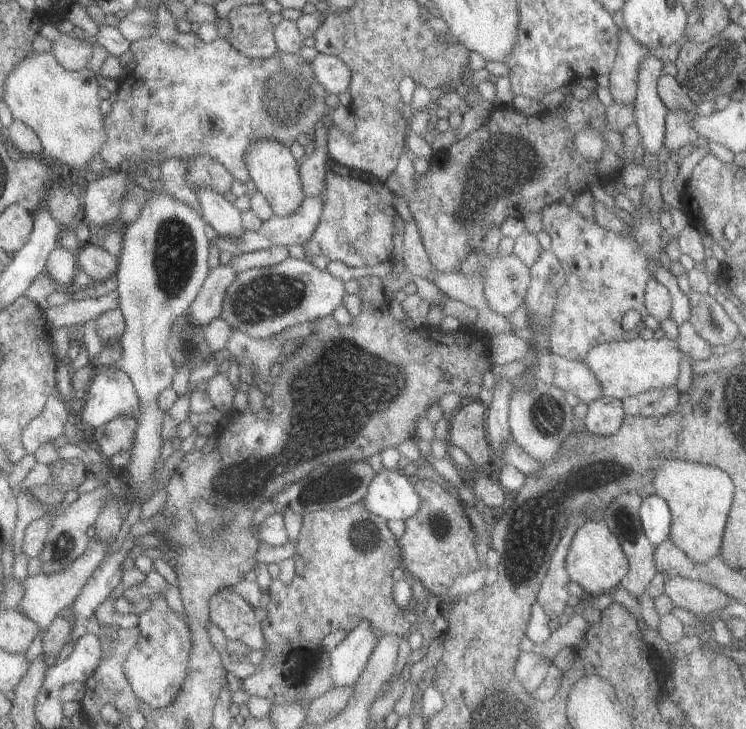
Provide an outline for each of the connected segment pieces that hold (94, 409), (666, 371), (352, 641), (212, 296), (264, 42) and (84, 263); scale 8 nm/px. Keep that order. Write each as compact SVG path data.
M103 368L99 374L91 377L85 390L85 403L81 410L76 412L74 419L77 421L81 432L87 436L95 428L111 422L115 416L131 416L136 419L139 416L139 400L133 390L132 382L122 370L117 368Z
M666 336L659 339L641 339L602 342L589 348L583 358L583 364L594 374L599 382L601 395L617 400L629 398L647 390L669 388L674 386L679 373L680 356L683 352L675 340Z
M362 621L346 633L335 648L327 651L329 666L326 670L333 687L353 686L377 641L370 624Z
M217 265L205 276L195 298L187 307L185 318L195 326L205 326L219 317L225 288L231 284L236 272L229 266Z
M248 4L233 7L224 18L230 26L229 32L224 39L231 45L233 50L250 59L261 59L271 56L276 51L276 44L273 40L273 25L269 21L270 13L263 8L262 4Z
M87 242L79 247L75 255L77 271L87 274L93 283L103 282L115 273L117 257L105 252L103 247Z

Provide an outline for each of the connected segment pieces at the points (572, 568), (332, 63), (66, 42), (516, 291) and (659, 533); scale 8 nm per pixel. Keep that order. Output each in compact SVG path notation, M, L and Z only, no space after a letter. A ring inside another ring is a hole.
M602 520L587 521L575 530L567 548L564 568L570 581L578 584L588 597L594 597L615 589L627 574L627 560L617 538L609 532Z
M317 53L309 66L315 82L323 86L328 94L337 96L337 94L347 91L351 72L336 56Z
M63 33L57 40L51 42L53 58L57 64L68 71L83 70L91 58L93 45L88 41L79 40Z
M483 238L477 248L467 253L466 257L457 264L455 270L448 272L448 276L452 277L455 272L457 274L461 272L463 276L473 276L473 274L482 276L481 288L487 308L504 317L509 317L517 306L521 306L529 284L528 267L513 254L507 254L507 256L497 254L497 246L495 246L495 252L489 256L489 250L483 248Z
M653 494L641 499L638 508L640 527L651 546L668 538L670 514L665 501Z

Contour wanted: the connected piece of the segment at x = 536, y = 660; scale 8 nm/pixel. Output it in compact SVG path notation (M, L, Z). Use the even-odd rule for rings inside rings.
M521 652L515 660L515 666L512 670L513 676L515 676L521 688L530 693L543 682L550 664L550 660L533 652Z

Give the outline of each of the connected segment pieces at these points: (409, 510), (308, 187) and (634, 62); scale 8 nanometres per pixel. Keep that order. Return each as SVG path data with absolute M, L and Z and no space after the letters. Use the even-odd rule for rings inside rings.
M381 469L371 478L363 506L369 514L383 520L407 520L417 512L420 498L411 484L410 478L403 475L400 469Z
M323 122L315 124L311 137L314 140L313 152L305 155L298 163L298 178L304 196L320 196L323 192L325 171L329 165L325 148L326 136Z
M619 29L617 40L619 42L615 60L608 72L607 89L614 103L632 106L635 100L637 68L639 62L650 54L650 50L633 40L625 30Z

